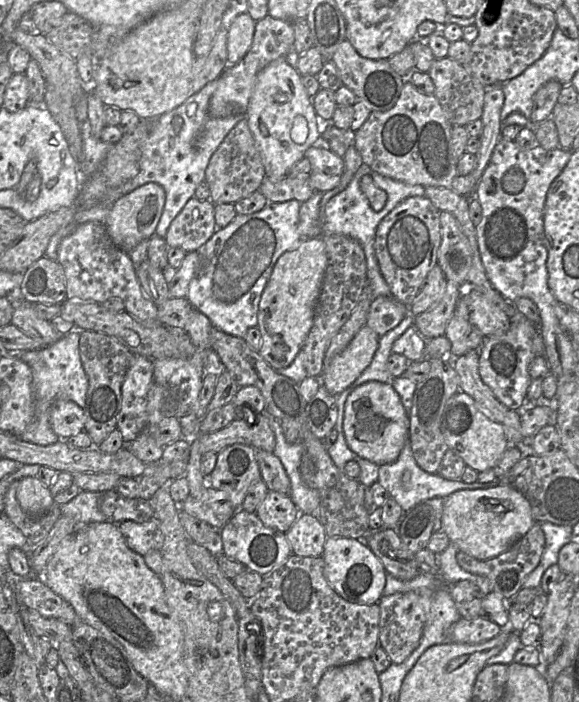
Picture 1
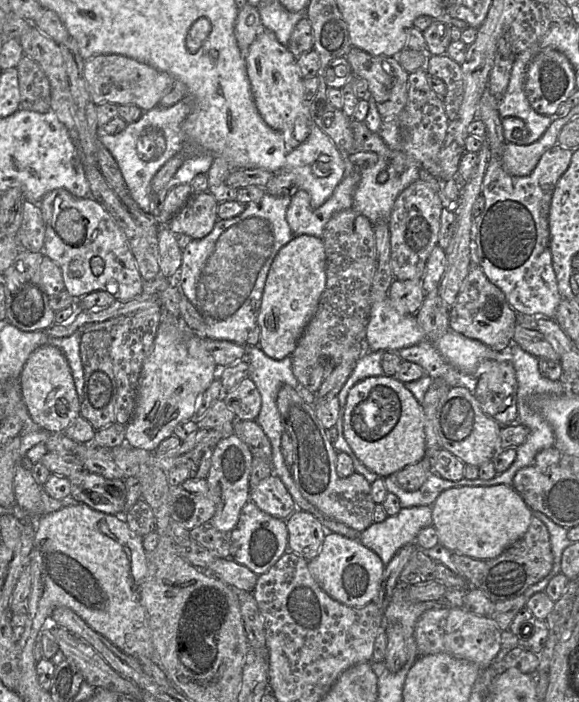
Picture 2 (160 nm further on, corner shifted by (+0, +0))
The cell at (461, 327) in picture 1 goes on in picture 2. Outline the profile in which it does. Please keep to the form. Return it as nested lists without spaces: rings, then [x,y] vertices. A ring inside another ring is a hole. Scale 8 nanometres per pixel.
[[[471,261],[468,275],[449,311],[450,329],[495,351],[502,351],[511,343],[516,323],[517,312],[510,306],[503,291],[486,277],[480,264]]]

